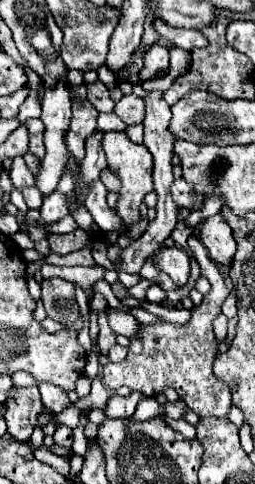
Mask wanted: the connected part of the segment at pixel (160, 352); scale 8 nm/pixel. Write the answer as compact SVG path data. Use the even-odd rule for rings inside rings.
M196 231L190 235L190 241L190 251L198 259L202 273L206 273L206 279L212 283L212 291L204 295L204 301L198 307L192 309L192 319L184 325L166 321L142 325L142 339L130 341L128 355L122 363L108 363L102 369L102 381L108 389L128 385L132 391L140 391L146 397L160 395L166 387L172 387L186 401L188 409L192 409L198 417L228 417L228 411L232 407L230 389L226 389L226 383L216 379L212 373L212 363L218 349L212 321L220 315L220 307L230 295L230 289L224 285L224 277L220 275L218 267L210 261L206 247L198 241Z

